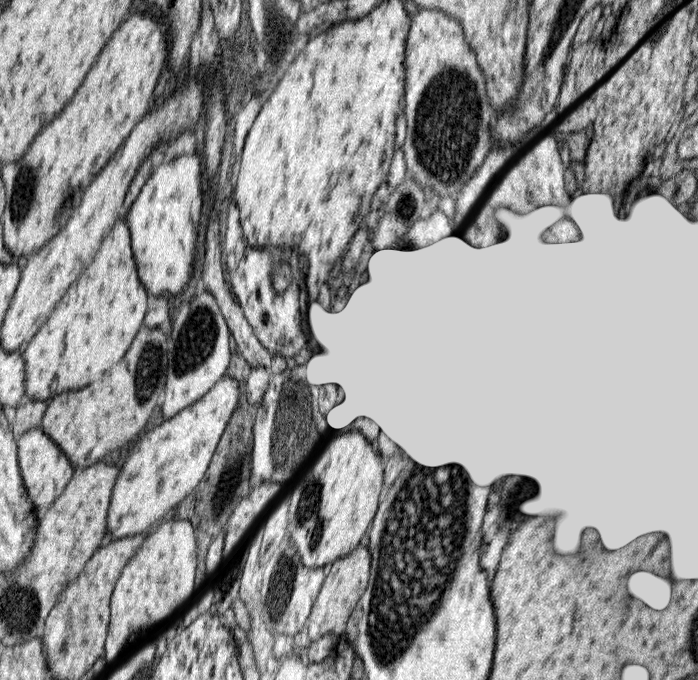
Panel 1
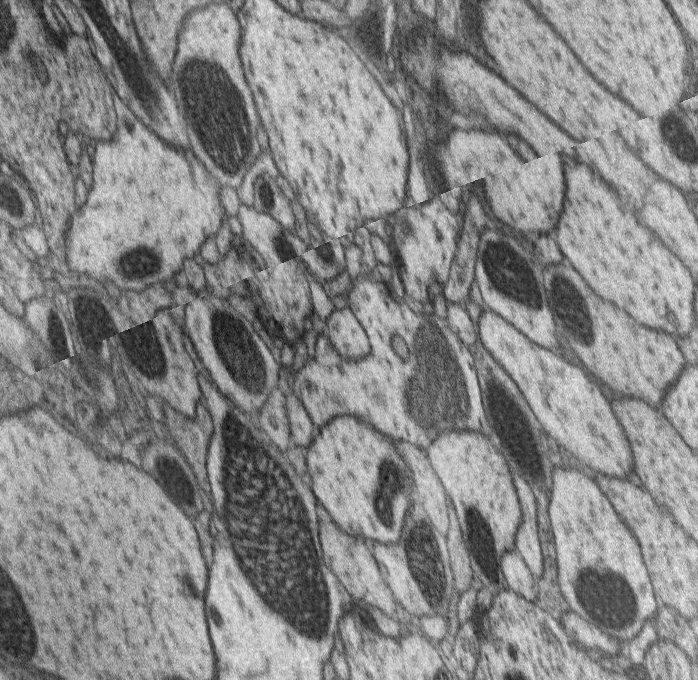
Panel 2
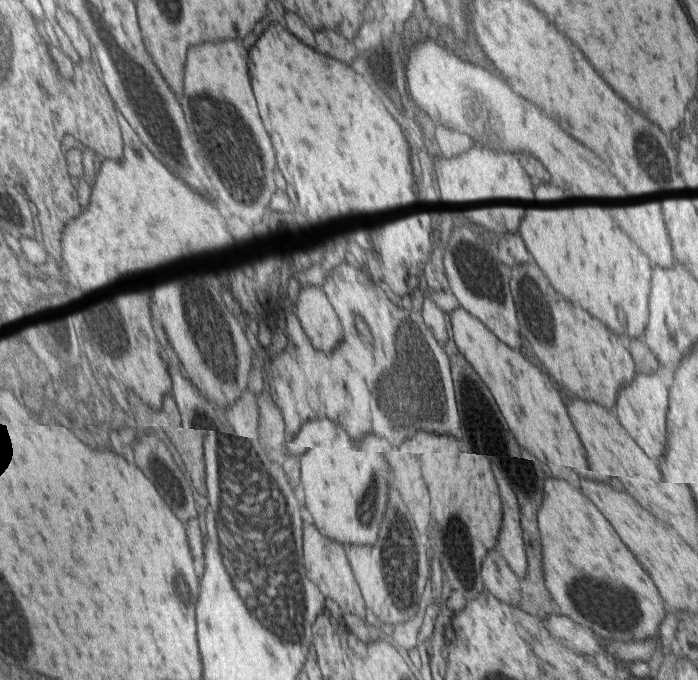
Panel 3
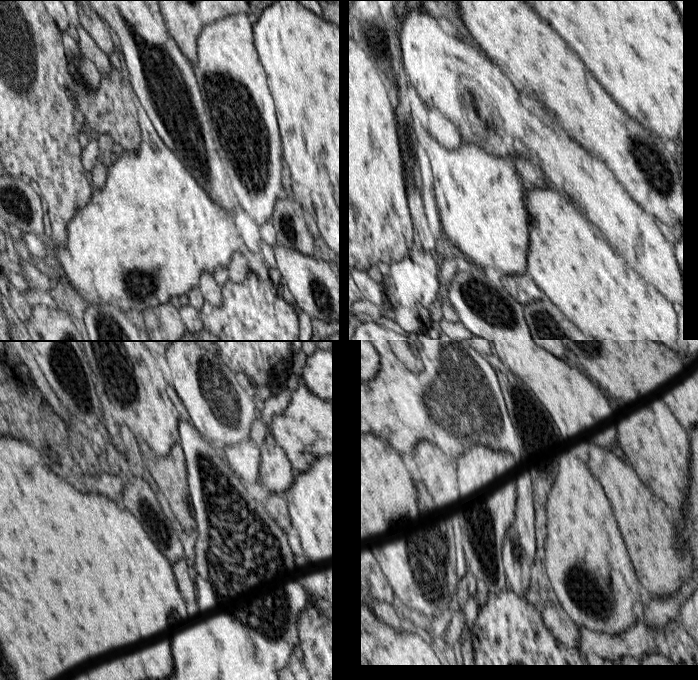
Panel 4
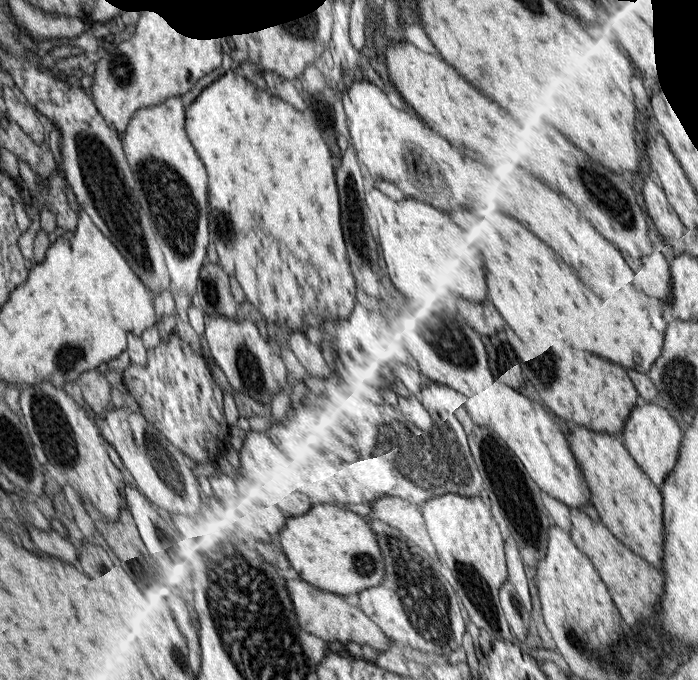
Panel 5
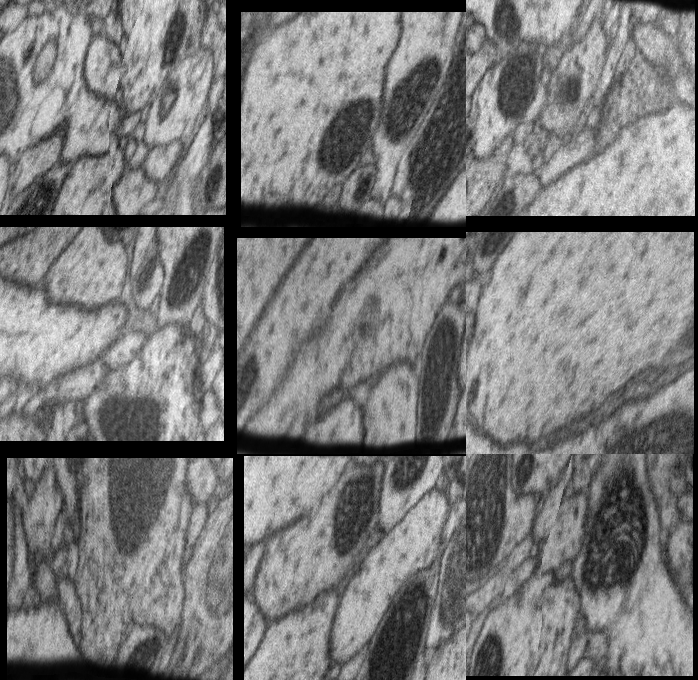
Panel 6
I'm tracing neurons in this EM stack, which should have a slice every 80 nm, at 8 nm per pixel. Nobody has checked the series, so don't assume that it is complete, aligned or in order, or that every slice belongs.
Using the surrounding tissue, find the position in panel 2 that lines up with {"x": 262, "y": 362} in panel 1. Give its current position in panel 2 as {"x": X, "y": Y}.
{"x": 447, "y": 297}

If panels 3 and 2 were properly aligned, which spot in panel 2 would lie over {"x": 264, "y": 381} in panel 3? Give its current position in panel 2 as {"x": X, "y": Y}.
{"x": 293, "y": 395}

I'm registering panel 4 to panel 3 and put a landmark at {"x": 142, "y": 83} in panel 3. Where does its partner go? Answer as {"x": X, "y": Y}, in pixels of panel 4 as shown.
{"x": 157, "y": 64}

